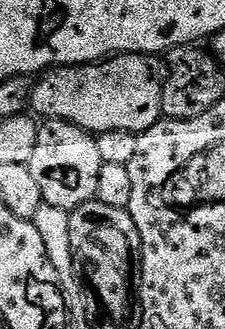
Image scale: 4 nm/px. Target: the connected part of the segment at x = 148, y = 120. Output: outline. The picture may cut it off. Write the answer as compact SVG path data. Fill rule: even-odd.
M117 55L98 63L88 63L82 67L55 67L40 74L31 88L30 110L44 120L60 119L89 131L96 136L110 131L148 131L154 123L164 118L163 84L151 68L152 60L146 55Z

